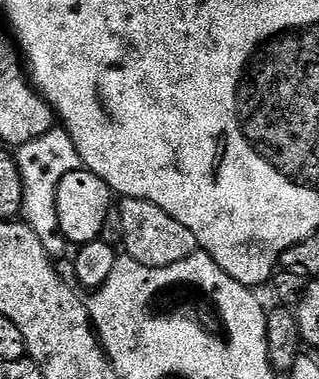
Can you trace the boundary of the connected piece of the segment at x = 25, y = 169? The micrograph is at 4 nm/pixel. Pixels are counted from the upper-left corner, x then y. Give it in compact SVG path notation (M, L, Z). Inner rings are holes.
M56 129L45 133L45 137L37 137L37 141L29 141L18 148L19 172L23 177L23 213L22 222L41 237L41 245L53 257L59 257L69 250L67 238L61 233L61 225L57 221L57 185L61 185L61 177L65 173L80 170L81 164L77 145L66 129Z

